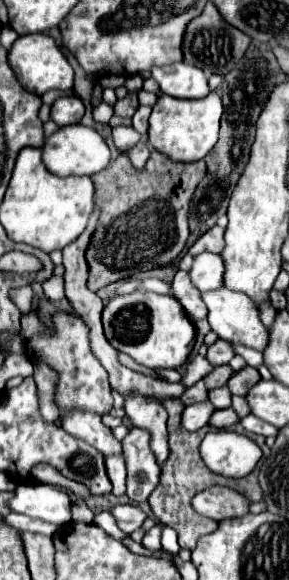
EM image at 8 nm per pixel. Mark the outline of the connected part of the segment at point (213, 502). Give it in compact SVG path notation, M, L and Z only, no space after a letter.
M212 487L192 499L194 511L214 521L242 517L248 513L248 505L250 503L240 493L226 487Z

